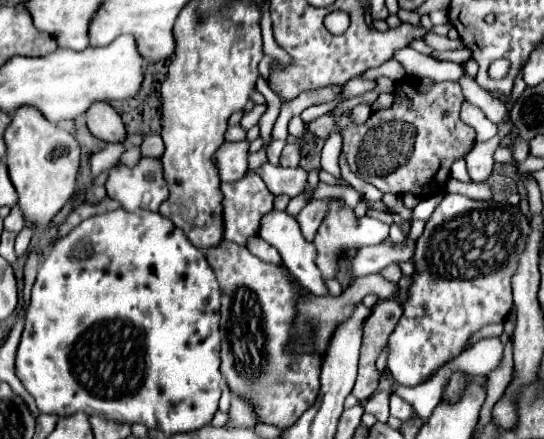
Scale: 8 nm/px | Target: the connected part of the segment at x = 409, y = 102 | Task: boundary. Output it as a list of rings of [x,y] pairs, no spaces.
[[[400,80],[394,82],[394,94],[396,102],[372,112],[364,124],[354,124],[350,112],[344,112],[340,118],[328,112],[306,126],[322,140],[328,140],[328,136],[338,130],[344,140],[342,150],[350,170],[382,192],[438,194],[450,178],[452,162],[464,158],[464,152],[476,140],[476,132],[460,120],[462,88],[456,82],[436,82],[426,92],[420,92],[416,80]]]

